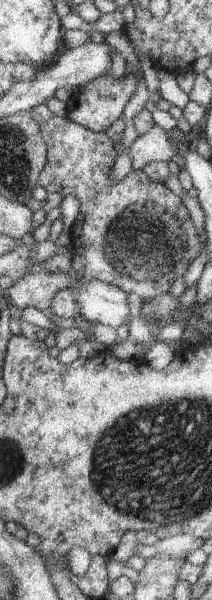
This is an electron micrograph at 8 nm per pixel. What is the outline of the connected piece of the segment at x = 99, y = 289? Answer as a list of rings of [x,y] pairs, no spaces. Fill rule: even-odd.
[[[80,279],[73,290],[81,305],[81,316],[89,322],[119,328],[132,321],[126,290],[103,281],[86,279]]]

